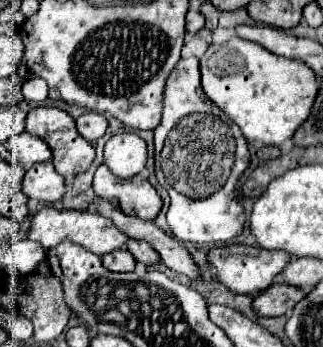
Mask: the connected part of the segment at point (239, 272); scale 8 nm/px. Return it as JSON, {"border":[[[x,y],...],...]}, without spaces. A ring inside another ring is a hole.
{"border":[[[226,245],[226,247],[210,249],[206,259],[218,283],[224,283],[232,293],[256,295],[264,291],[274,281],[274,277],[286,267],[286,263],[290,261],[290,255],[286,251],[268,251],[268,249],[246,247],[246,245]]]}

